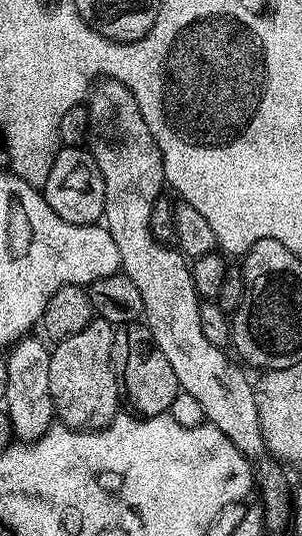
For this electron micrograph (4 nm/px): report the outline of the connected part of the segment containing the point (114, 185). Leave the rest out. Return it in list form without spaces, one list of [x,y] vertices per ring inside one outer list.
[[[112,79],[102,80],[90,92],[87,108],[87,148],[105,184],[103,224],[111,239],[115,239],[115,247],[119,247],[121,272],[135,283],[139,295],[143,295],[144,324],[148,325],[155,343],[159,343],[159,351],[163,351],[167,363],[171,363],[178,386],[203,407],[206,422],[223,431],[243,456],[260,458],[266,449],[254,382],[245,378],[246,370],[236,360],[225,358],[225,349],[207,343],[203,323],[199,323],[201,301],[185,254],[151,235],[151,211],[163,196],[166,183],[163,155],[156,139],[149,134],[143,111],[139,111],[139,103],[131,91]]]

